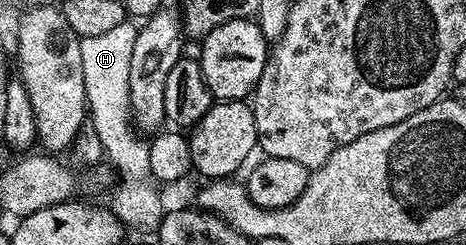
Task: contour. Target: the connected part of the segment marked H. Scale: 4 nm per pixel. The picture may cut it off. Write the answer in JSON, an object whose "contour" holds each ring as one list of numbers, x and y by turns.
{"contour":[[130,21,114,27,113,30,106,31,105,34,94,35,81,38,82,47,82,73,83,82,86,86,88,103,88,119,93,123,104,149,104,157,113,167,113,170,120,175,121,180,115,187,108,208,115,215,120,223,127,228,139,229,145,223,154,219,159,219,166,212,166,205,163,205,159,193,156,191,157,184,150,171,149,147,137,136,139,134,132,128,131,109,129,107,129,73,131,52,134,49,134,39,136,38,137,26]]}

